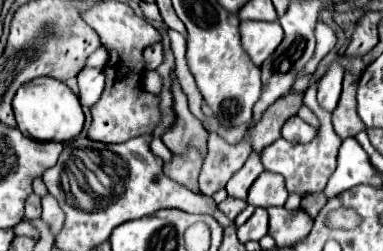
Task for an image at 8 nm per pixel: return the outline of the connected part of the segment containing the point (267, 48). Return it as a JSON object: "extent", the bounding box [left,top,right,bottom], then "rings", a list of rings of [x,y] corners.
{"extent":[240,22,284,66],"rings":[[[240,22],[240,34],[244,50],[258,66],[272,56],[284,38],[278,22]]]}

